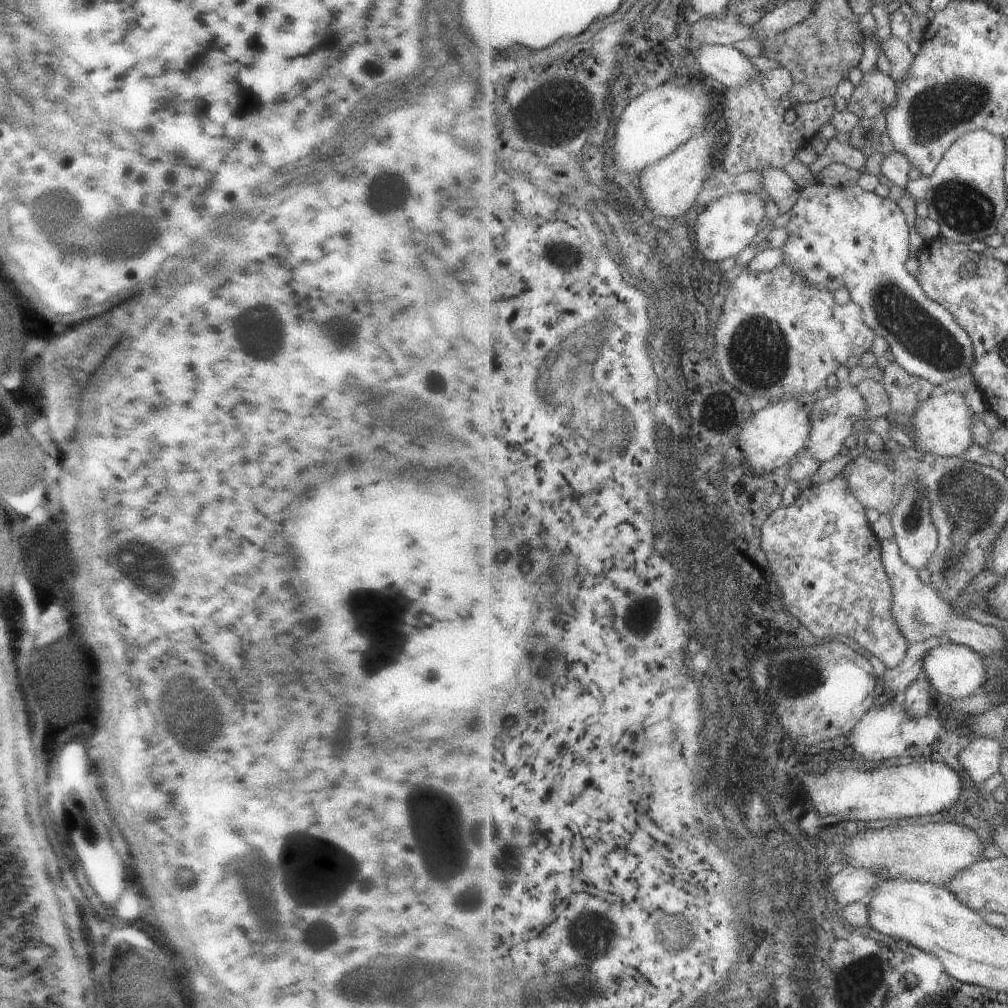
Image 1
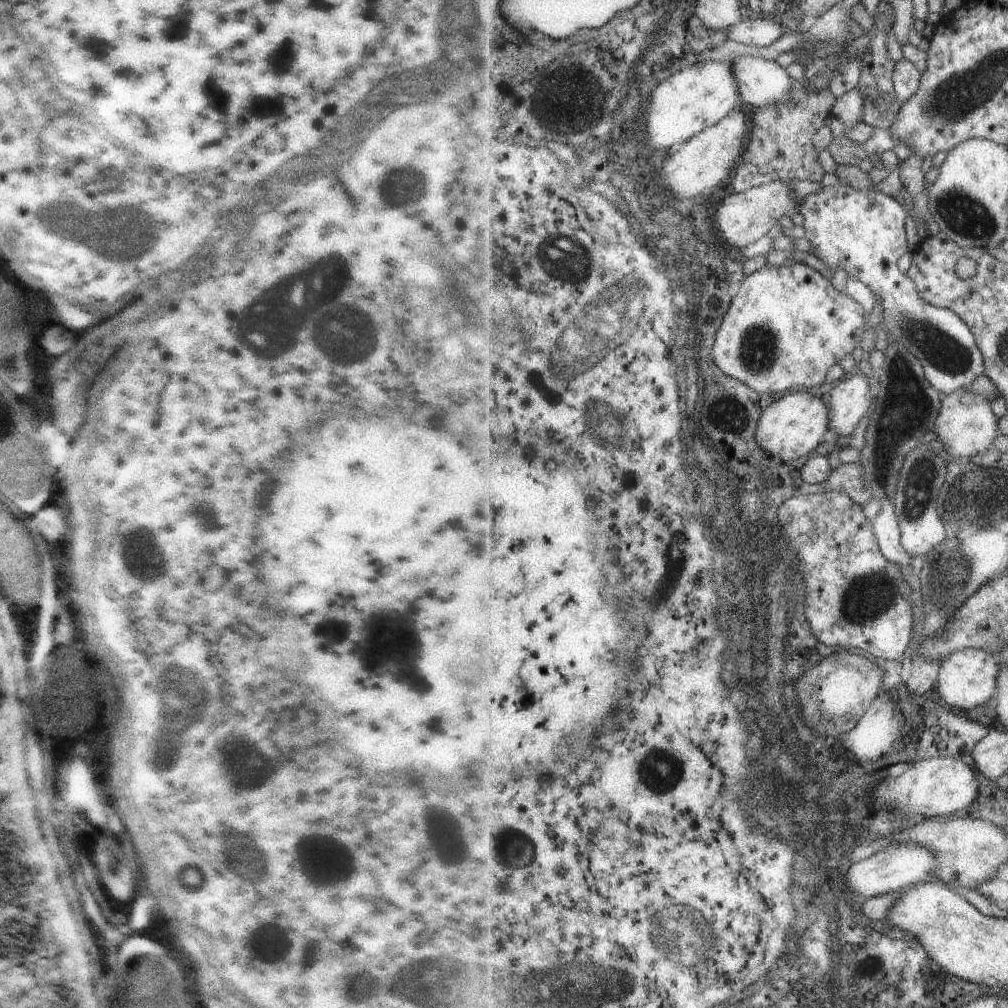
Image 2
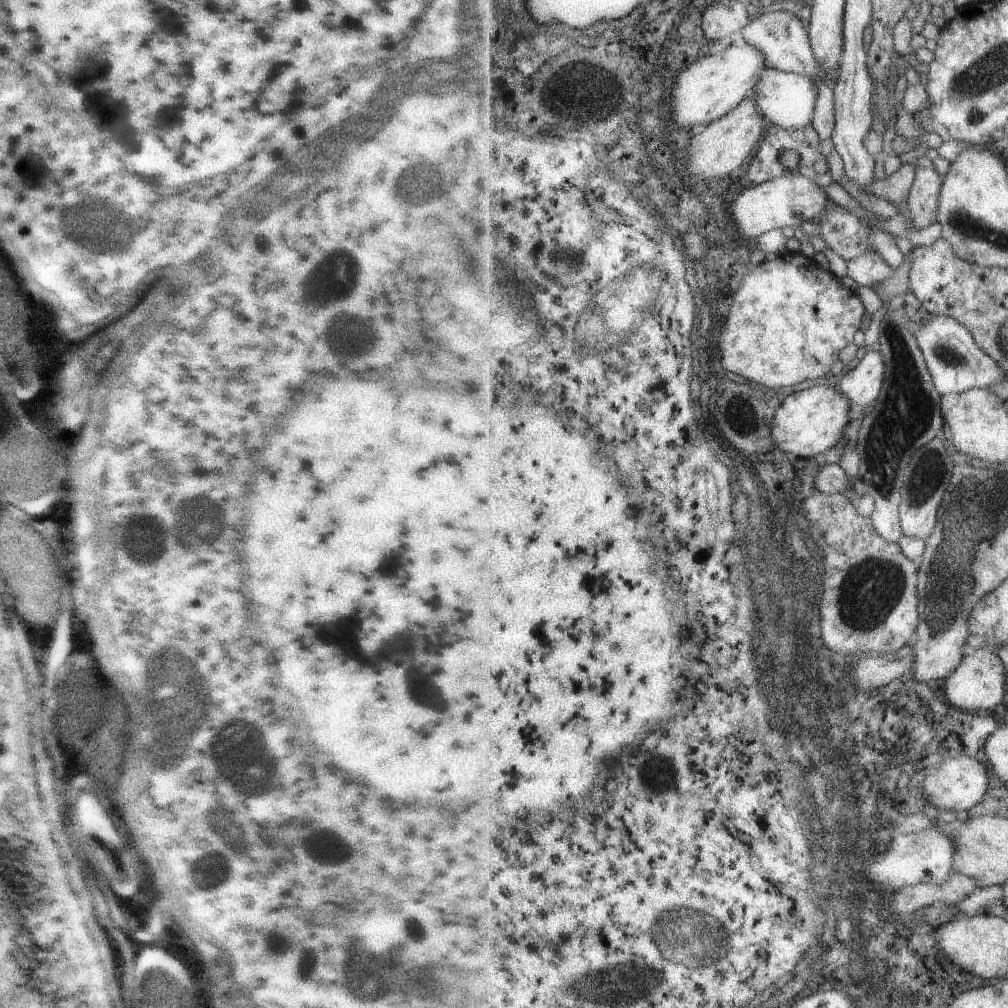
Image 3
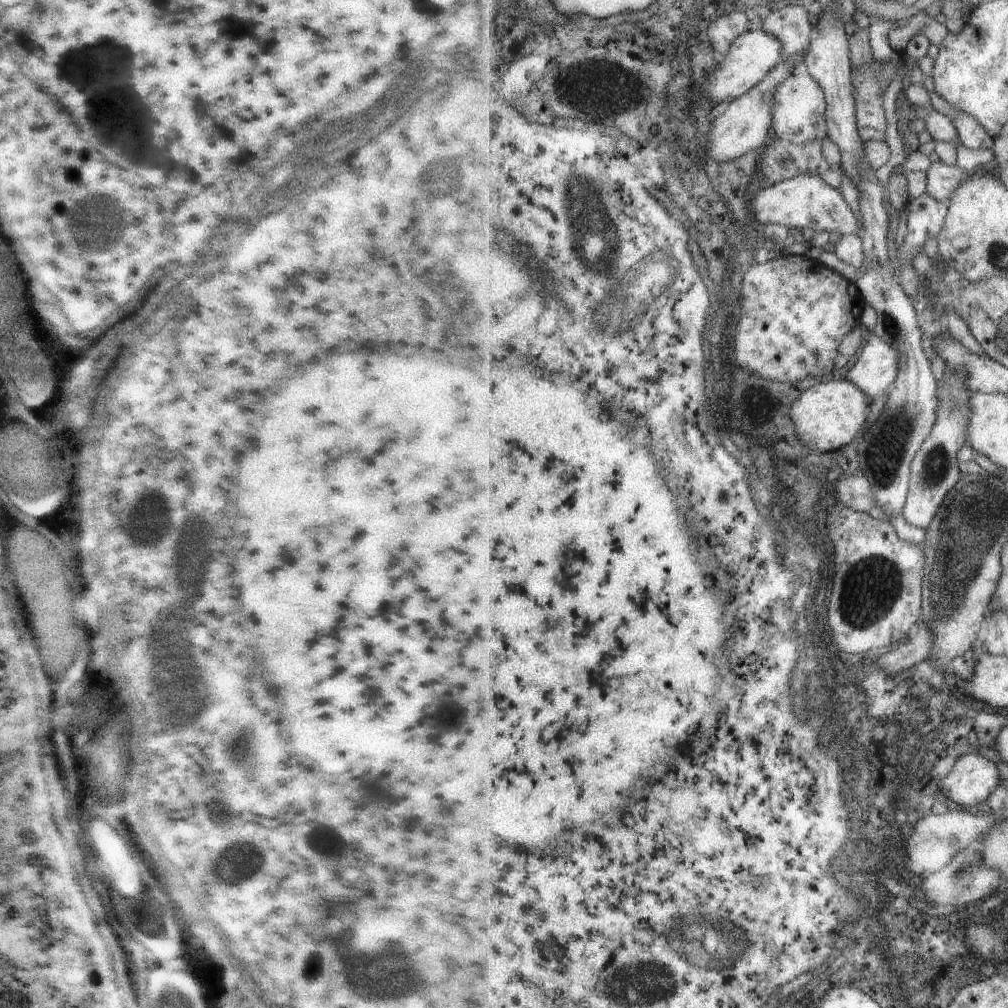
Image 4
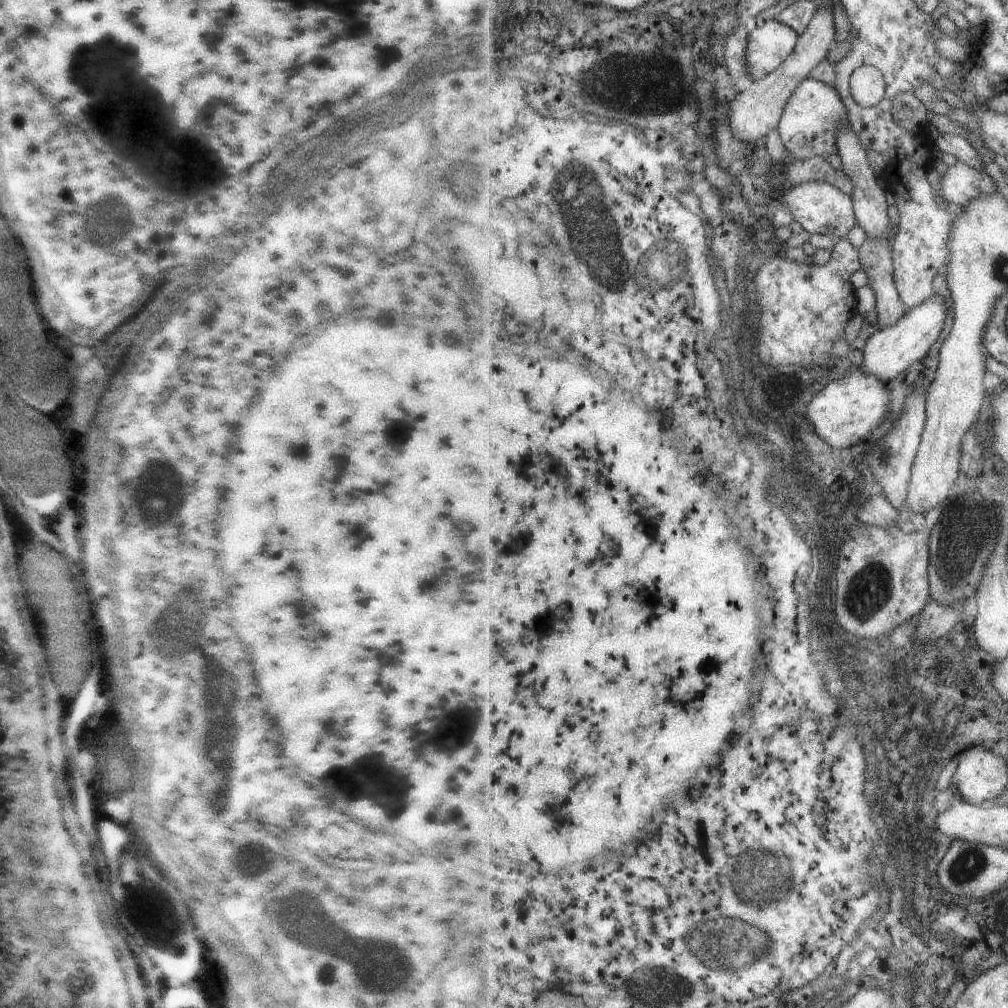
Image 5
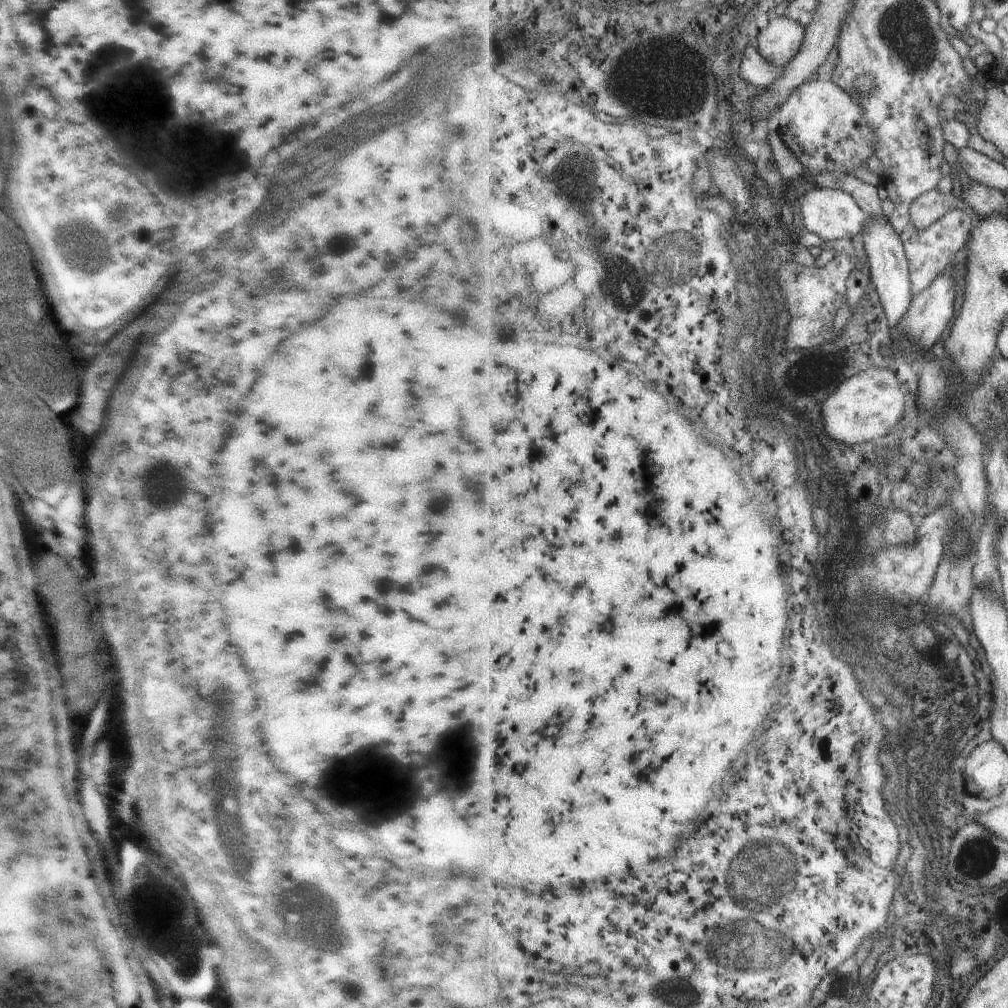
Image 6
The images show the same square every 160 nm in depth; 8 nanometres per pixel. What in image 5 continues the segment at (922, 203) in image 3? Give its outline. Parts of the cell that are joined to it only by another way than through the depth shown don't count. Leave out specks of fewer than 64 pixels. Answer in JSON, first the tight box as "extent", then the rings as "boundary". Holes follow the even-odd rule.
{"extent":[941,161,998,207],"boundary":[[[957,161],[943,175],[941,194],[950,204],[966,207],[979,196],[989,196],[998,191],[994,179],[985,171],[977,170]]]}

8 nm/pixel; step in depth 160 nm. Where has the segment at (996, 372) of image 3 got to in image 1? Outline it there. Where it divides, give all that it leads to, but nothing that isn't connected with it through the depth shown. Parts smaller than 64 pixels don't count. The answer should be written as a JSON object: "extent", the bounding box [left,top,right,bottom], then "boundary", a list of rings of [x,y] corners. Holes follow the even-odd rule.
{"extent":[781,183,975,385],"boundary":[[[805,183],[803,190],[800,192],[799,200],[795,206],[788,212],[791,215],[791,220],[784,226],[788,233],[787,242],[781,247],[784,252],[784,263],[793,267],[793,270],[800,274],[801,278],[808,283],[810,287],[818,289],[827,289],[828,291],[837,292],[841,286],[845,286],[850,294],[850,300],[858,305],[861,305],[864,321],[867,326],[870,326],[878,336],[882,336],[890,344],[889,357],[891,360],[897,361],[909,374],[915,375],[929,380],[934,385],[943,384],[947,380],[957,379],[967,373],[971,373],[973,363],[975,362],[974,348],[972,338],[968,331],[964,329],[956,321],[956,318],[940,303],[925,294],[918,278],[909,272],[906,266],[909,258],[909,236],[911,236],[911,223],[909,222],[904,210],[891,198],[883,197],[875,194],[874,191],[865,191],[858,185],[850,187],[840,187],[837,185],[828,185],[825,183]]]}

